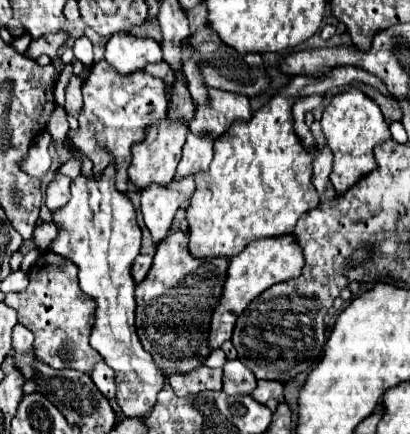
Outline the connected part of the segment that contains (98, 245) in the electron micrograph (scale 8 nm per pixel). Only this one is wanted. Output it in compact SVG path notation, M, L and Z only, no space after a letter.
M108 166L102 178L88 180L84 176L72 180L70 202L54 214L60 234L50 242L48 250L74 260L80 268L80 290L96 302L96 318L90 334L90 346L116 372L116 400L124 416L144 418L156 404L166 378L154 364L152 356L142 348L134 326L134 280L130 268L140 248L140 226L136 212L126 194L114 188L114 166Z

